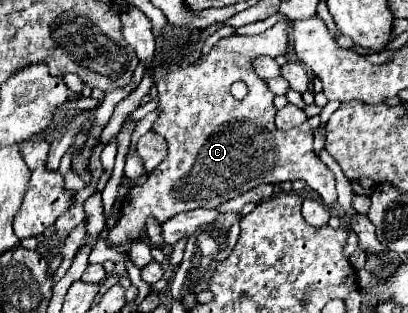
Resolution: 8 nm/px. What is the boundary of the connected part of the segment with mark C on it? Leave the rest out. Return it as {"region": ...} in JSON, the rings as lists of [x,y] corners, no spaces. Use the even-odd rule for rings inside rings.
{"region":[[[283,18],[269,30],[257,34],[257,36],[239,36],[233,34],[229,38],[221,38],[211,52],[203,54],[197,62],[189,66],[175,66],[169,68],[165,76],[157,80],[159,90],[159,104],[157,104],[157,120],[153,122],[151,130],[161,134],[167,140],[169,154],[167,158],[147,176],[147,182],[141,186],[133,186],[129,194],[125,196],[121,204],[121,216],[115,226],[107,228],[107,244],[115,248],[125,248],[133,240],[141,240],[141,232],[147,228],[147,218],[155,218],[159,224],[167,222],[167,218],[177,216],[187,210],[195,208],[215,208],[259,184],[275,184],[283,180],[305,180],[315,192],[321,194],[323,202],[333,208],[337,202],[335,192],[335,176],[333,172],[315,156],[313,152],[313,132],[307,122],[291,128],[291,130],[279,130],[275,126],[275,112],[273,106],[275,94],[269,90],[265,80],[261,80],[255,70],[253,62],[259,56],[283,56],[289,50],[289,34],[291,34],[291,20]],[[233,82],[245,82],[247,84],[247,96],[243,100],[235,100],[231,96],[231,84]]]}

